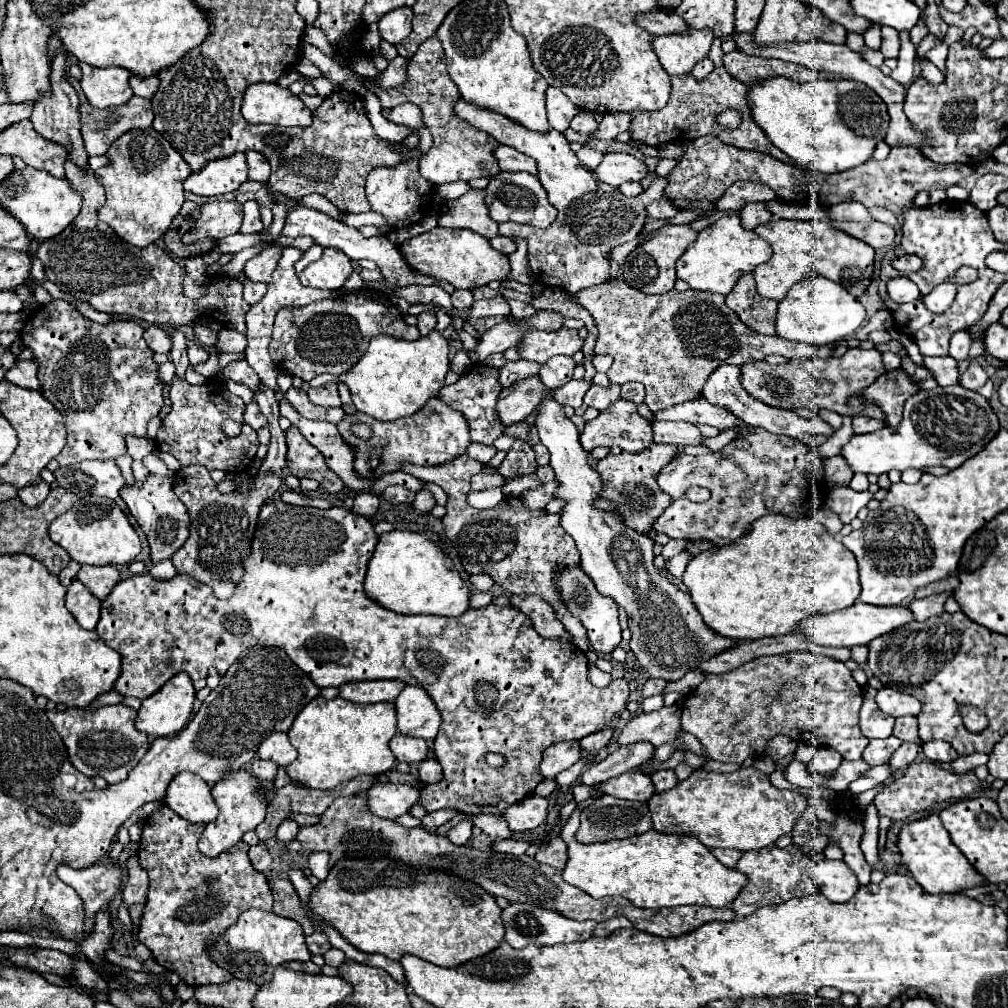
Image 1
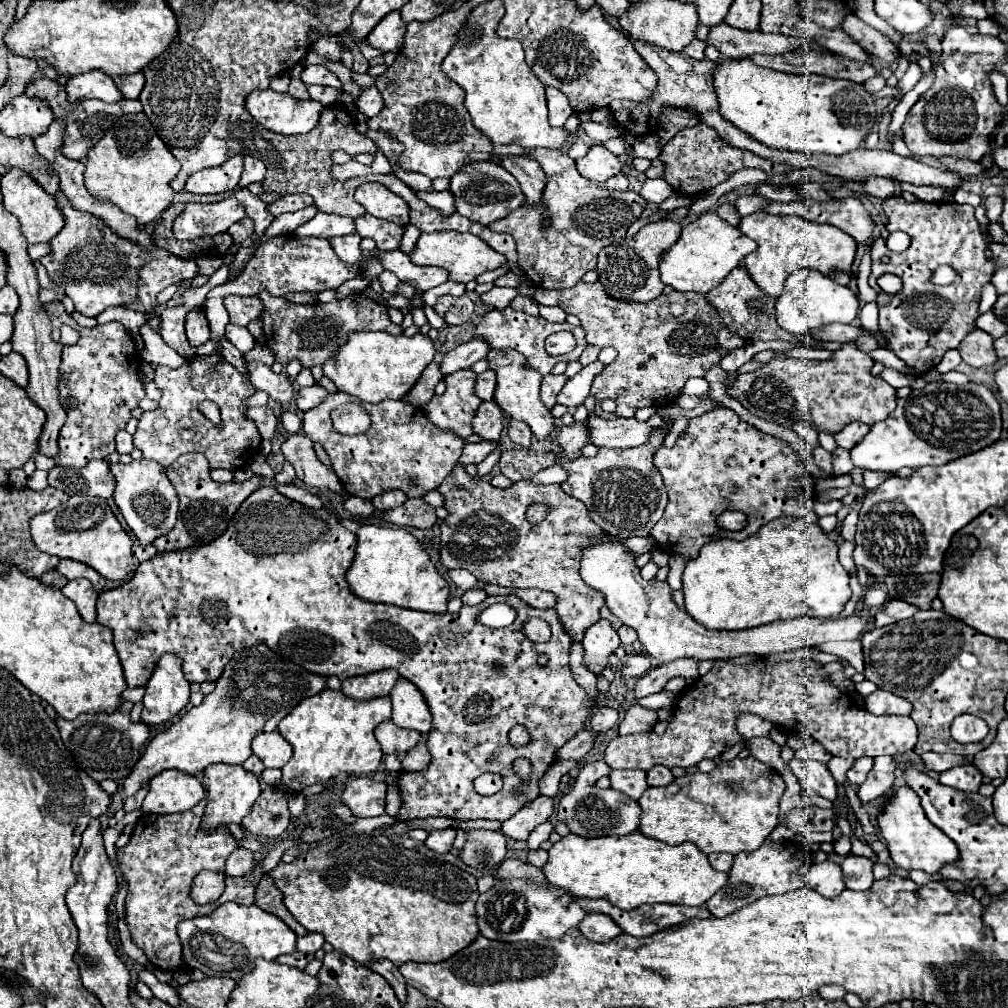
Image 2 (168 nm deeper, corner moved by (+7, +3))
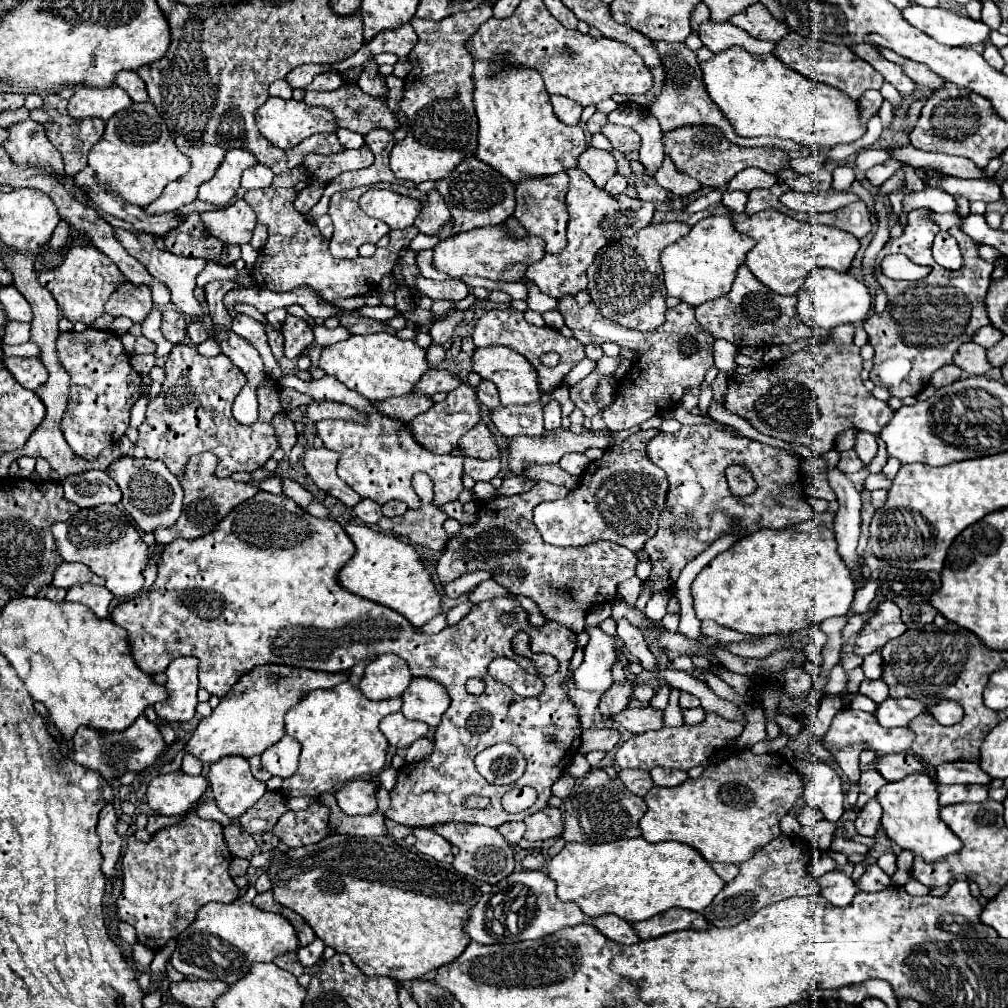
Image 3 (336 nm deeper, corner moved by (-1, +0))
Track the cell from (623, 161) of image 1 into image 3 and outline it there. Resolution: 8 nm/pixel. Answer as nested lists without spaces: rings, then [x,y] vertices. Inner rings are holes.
[[[587,148],[579,156],[577,166],[595,182],[597,188],[603,188],[605,182],[617,172],[617,160],[613,158],[613,154],[597,148]]]

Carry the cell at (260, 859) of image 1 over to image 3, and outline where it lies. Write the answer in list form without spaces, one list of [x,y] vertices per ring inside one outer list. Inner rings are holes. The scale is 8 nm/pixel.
[[[233,858],[229,866],[229,873],[232,877],[242,876],[246,874],[248,868],[249,860],[247,858]]]

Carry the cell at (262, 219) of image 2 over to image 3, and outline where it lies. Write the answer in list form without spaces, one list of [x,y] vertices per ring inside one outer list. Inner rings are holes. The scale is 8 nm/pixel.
[[[263,188],[263,190],[247,190],[243,200],[253,208],[257,220],[269,226],[267,244],[259,250],[259,258],[255,262],[255,282],[259,288],[267,288],[273,292],[289,292],[297,286],[311,286],[317,290],[327,302],[335,302],[335,298],[353,298],[363,296],[375,286],[379,286],[381,278],[391,272],[397,254],[401,248],[407,248],[411,240],[419,234],[415,226],[407,230],[391,230],[391,240],[385,248],[377,250],[371,258],[355,258],[355,260],[339,260],[329,252],[329,240],[325,240],[319,228],[299,214],[293,208],[291,190],[287,188]]]

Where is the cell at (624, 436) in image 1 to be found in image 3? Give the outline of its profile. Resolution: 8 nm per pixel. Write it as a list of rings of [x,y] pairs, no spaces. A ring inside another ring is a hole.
[[[575,452],[563,456],[561,462],[559,462],[559,466],[561,466],[567,474],[571,474],[571,476],[581,476],[583,470],[587,468],[587,464],[589,464],[587,456],[585,456],[585,454],[575,454]]]

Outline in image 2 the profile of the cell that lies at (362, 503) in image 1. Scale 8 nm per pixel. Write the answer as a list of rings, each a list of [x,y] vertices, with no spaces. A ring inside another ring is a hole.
[[[349,497],[345,501],[345,509],[351,513],[351,515],[359,515],[359,517],[369,517],[373,513],[373,503],[367,501],[367,499],[361,499],[361,497]]]

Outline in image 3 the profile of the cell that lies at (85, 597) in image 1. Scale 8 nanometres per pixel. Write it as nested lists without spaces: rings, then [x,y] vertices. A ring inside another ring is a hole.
[[[77,584],[67,590],[65,596],[67,602],[79,602],[85,604],[95,612],[97,618],[105,620],[109,618],[109,604],[113,600],[113,594],[107,592],[105,586],[93,586],[93,584]]]

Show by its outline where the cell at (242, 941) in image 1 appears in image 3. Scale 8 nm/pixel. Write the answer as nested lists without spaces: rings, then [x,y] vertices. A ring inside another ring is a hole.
[[[249,888],[241,900],[231,904],[211,902],[203,906],[195,920],[179,934],[173,952],[173,968],[185,976],[217,978],[227,984],[245,976],[253,962],[273,962],[275,956],[297,950],[297,934],[293,926],[279,914],[269,914],[253,906],[255,890]]]

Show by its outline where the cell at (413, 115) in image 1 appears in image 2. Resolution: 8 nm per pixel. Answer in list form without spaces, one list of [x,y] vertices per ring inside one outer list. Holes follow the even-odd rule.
[[[369,87],[369,89],[361,91],[361,97],[357,101],[357,109],[365,117],[377,117],[383,111],[383,99],[381,99],[379,91],[375,87]]]

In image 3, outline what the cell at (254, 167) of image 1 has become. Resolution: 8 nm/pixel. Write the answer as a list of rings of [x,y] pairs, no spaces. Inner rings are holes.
[[[255,164],[253,168],[245,170],[243,172],[243,178],[241,178],[241,186],[245,190],[251,190],[251,188],[269,188],[271,182],[273,182],[273,172],[271,168],[263,166],[263,164]]]

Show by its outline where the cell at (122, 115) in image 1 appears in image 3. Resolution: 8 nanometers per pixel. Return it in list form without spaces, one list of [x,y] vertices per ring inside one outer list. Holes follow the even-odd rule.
[[[51,94],[45,98],[45,104],[37,110],[31,112],[31,120],[43,124],[47,138],[51,140],[51,144],[61,152],[63,162],[65,162],[65,174],[67,176],[75,176],[79,170],[83,170],[87,166],[87,154],[91,150],[91,146],[103,136],[103,128],[105,122],[99,118],[85,118],[85,120],[73,120],[67,114],[67,100],[61,98],[59,94]]]

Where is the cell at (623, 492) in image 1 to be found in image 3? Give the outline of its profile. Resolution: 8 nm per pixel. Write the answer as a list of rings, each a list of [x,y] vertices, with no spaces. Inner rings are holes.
[[[637,430],[617,446],[605,450],[601,460],[587,466],[581,482],[563,500],[541,502],[535,508],[535,526],[547,544],[587,546],[591,542],[609,540],[639,552],[643,544],[657,532],[657,520],[667,498],[665,472],[647,458],[647,442],[657,430]]]

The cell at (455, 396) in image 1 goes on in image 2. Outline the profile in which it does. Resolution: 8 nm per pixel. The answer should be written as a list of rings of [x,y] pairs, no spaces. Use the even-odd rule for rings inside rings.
[[[473,369],[447,375],[447,391],[443,395],[433,395],[433,399],[425,405],[429,421],[441,429],[455,431],[461,439],[473,435],[471,421],[475,417],[475,409],[481,403],[479,397],[475,397],[475,381],[477,373]]]

